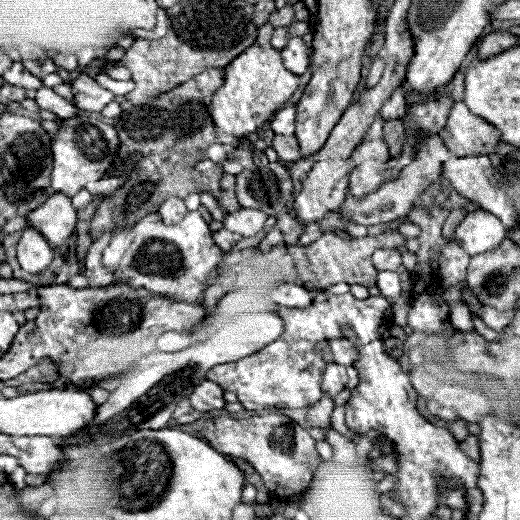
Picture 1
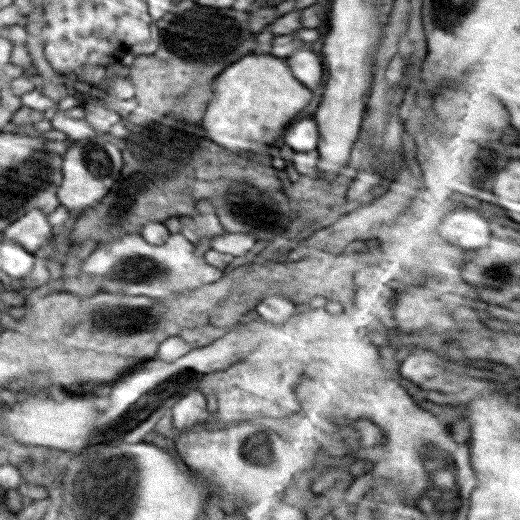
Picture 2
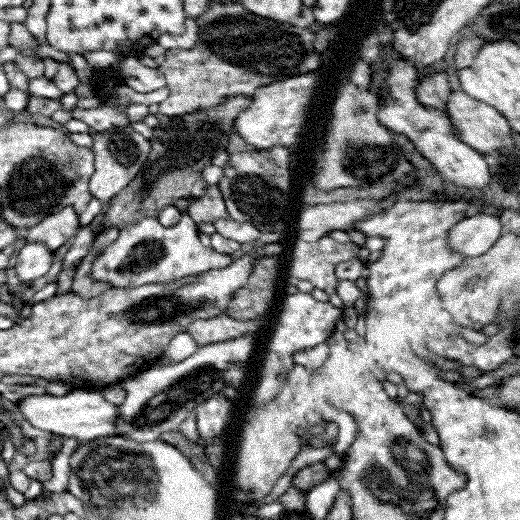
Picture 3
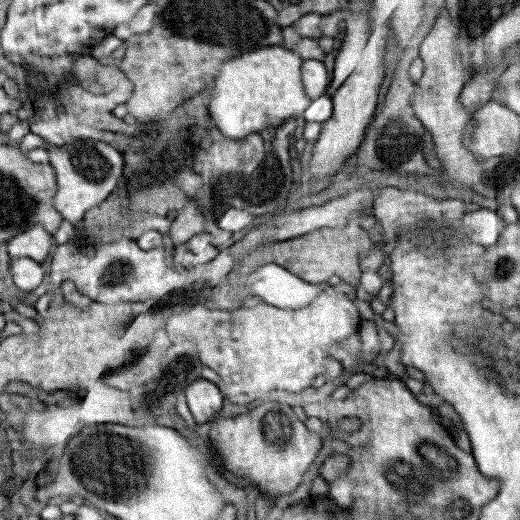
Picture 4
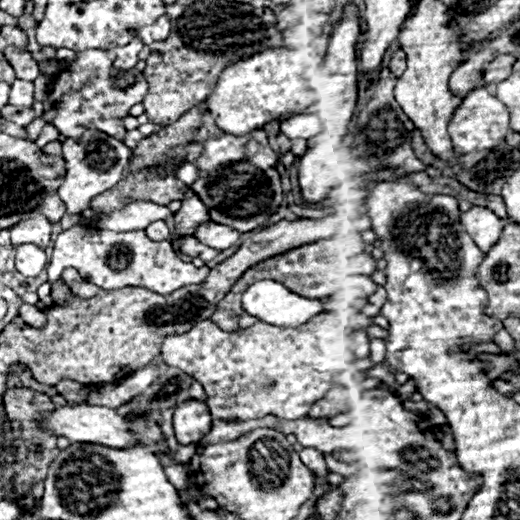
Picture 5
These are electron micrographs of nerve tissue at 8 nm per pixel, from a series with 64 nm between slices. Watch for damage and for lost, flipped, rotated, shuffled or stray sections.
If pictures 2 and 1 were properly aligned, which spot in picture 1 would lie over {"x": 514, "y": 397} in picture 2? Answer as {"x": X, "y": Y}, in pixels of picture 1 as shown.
{"x": 516, "y": 414}

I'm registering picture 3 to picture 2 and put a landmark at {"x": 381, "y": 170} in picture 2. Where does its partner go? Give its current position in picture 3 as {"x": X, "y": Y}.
{"x": 362, "y": 167}

